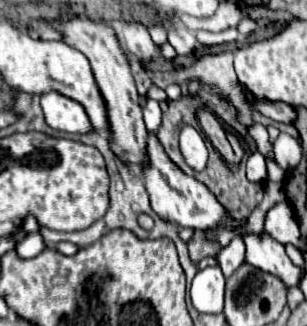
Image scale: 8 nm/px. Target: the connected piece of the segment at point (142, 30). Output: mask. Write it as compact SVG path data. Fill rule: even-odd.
M126 23L122 27L122 43L130 55L142 61L150 61L158 53L158 47L152 43L148 35L148 29L138 23Z

